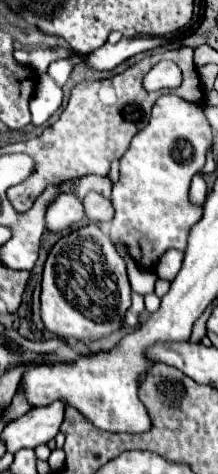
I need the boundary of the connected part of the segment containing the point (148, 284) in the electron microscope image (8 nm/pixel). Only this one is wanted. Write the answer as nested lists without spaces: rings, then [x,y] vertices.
[[[118,244],[116,250],[120,252],[120,256],[126,260],[126,266],[128,266],[128,278],[130,278],[130,284],[132,284],[132,290],[138,292],[138,294],[148,294],[148,292],[154,292],[154,282],[156,282],[156,276],[154,274],[140,274],[140,270],[136,268],[136,262],[132,260],[132,256],[128,254],[128,250]]]

